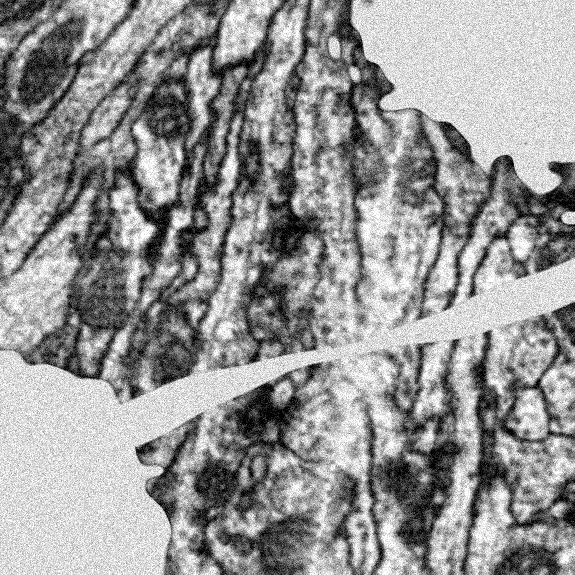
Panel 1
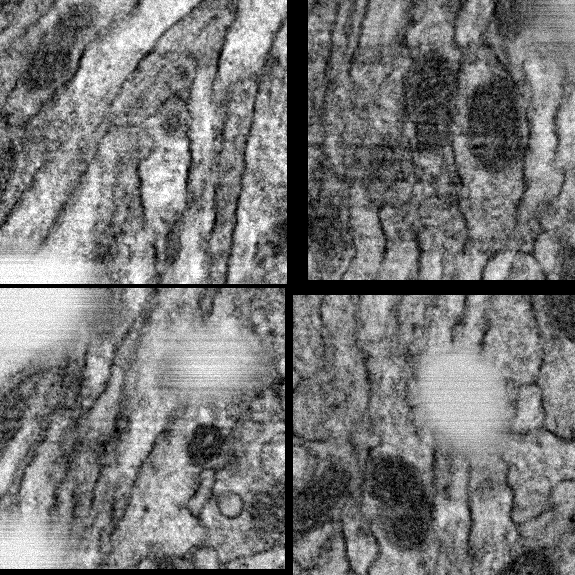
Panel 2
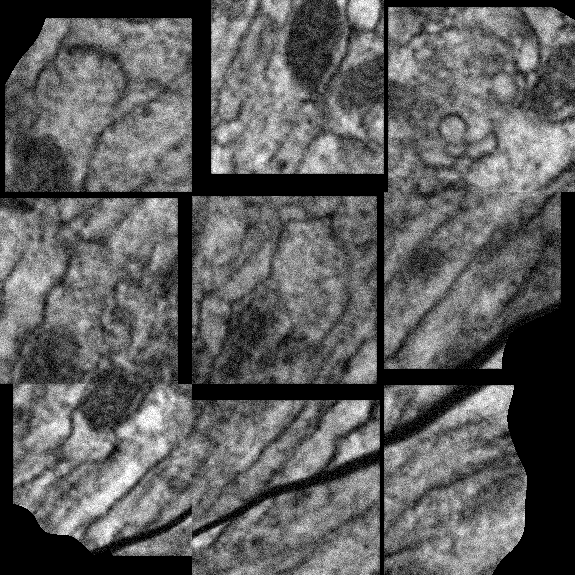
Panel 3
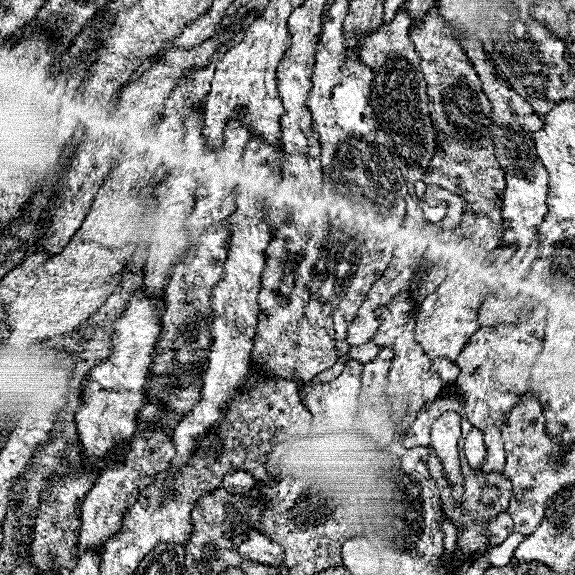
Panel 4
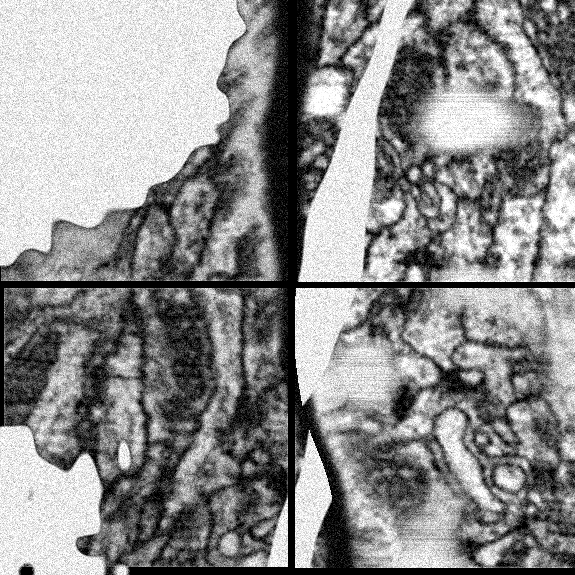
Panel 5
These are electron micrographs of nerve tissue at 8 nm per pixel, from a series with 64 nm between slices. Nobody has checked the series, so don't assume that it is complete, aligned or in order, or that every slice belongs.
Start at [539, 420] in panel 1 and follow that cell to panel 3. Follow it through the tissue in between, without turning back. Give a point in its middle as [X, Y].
[133, 97]

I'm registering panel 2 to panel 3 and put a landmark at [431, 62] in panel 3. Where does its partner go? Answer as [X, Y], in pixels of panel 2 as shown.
[273, 552]

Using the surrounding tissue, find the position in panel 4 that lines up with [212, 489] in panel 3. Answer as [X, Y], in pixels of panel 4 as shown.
[258, 114]

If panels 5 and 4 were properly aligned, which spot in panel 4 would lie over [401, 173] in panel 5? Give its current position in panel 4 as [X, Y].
[404, 186]

